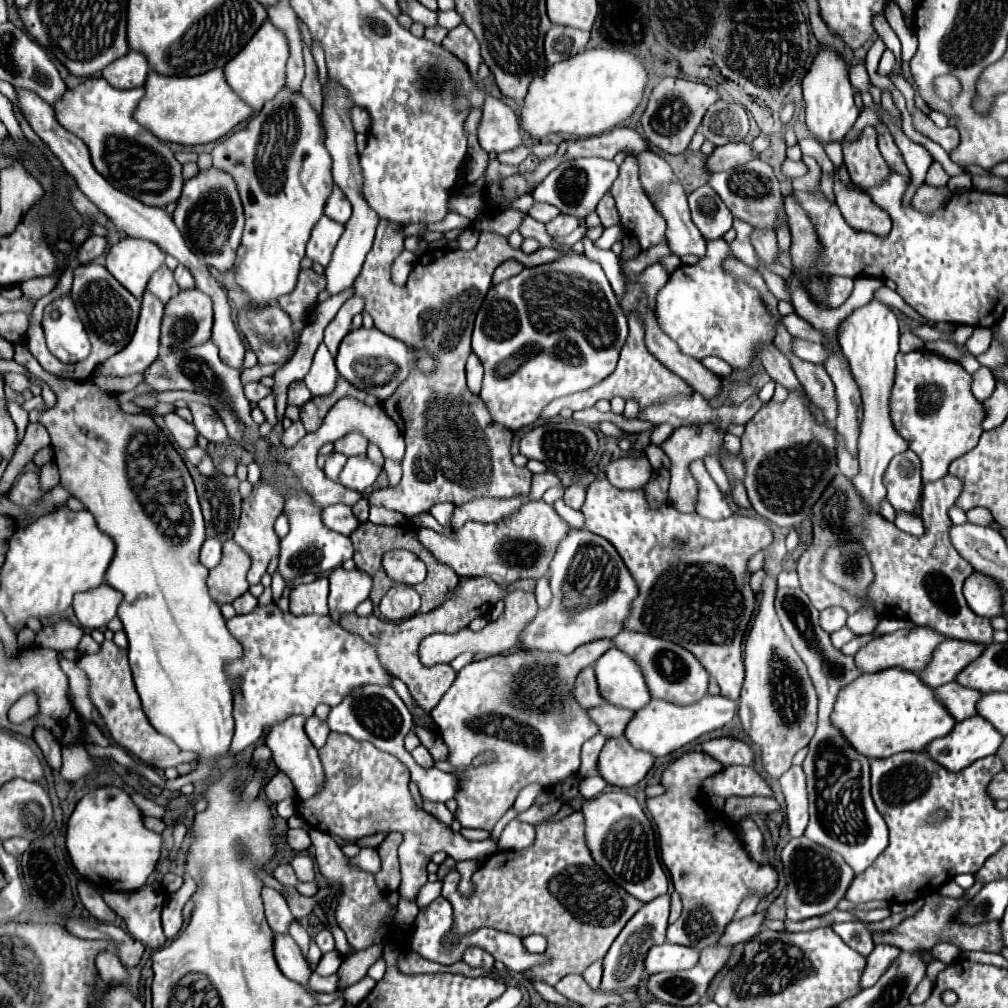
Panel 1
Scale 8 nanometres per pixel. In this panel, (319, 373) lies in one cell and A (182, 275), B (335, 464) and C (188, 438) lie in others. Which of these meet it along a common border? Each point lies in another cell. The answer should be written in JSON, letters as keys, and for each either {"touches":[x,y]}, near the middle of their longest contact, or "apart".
{"A":"apart","B":"apart","C":"apart"}

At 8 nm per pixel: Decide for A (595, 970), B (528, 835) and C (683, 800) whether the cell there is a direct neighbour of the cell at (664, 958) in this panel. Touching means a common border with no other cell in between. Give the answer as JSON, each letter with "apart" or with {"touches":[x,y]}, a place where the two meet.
{"A":"apart","B":"apart","C":{"touches":[683,945]}}

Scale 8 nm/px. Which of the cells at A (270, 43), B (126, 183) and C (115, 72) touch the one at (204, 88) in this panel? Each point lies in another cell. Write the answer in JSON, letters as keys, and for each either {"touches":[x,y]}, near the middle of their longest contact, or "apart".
{"A":{"touches":[236,93]},"B":{"touches":[145,126]},"C":{"touches":[145,78]}}

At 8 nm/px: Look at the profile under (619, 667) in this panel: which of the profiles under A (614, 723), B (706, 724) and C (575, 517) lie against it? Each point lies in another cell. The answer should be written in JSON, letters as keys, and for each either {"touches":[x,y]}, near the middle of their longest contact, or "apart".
{"A":{"touches":[620,706]},"B":{"touches":[643,706]},"C":"apart"}

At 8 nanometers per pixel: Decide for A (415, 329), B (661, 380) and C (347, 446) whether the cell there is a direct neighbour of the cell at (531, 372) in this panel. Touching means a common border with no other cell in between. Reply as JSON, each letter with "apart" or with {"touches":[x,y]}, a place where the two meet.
{"A":{"touches":[491,416]},"B":{"touches":[589,386]},"C":"apart"}

